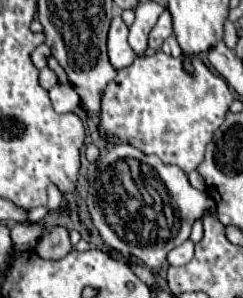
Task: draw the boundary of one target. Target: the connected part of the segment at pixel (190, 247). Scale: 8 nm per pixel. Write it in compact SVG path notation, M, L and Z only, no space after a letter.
M186 240L182 246L168 252L168 264L170 266L182 266L182 264L192 260L192 254L194 254L194 244L190 240Z

